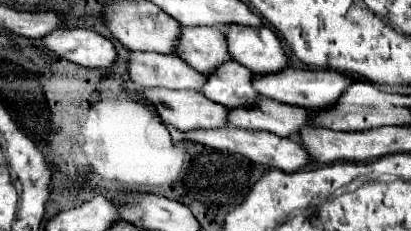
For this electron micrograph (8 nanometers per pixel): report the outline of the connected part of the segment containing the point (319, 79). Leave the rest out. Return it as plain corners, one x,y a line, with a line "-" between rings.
285,67
277,73
255,73
253,75
253,87
259,95
271,97
289,105
305,107
305,109
319,109
327,107
341,97
341,91
349,87
353,81
345,75
337,75
337,71
321,71
321,69
293,69

